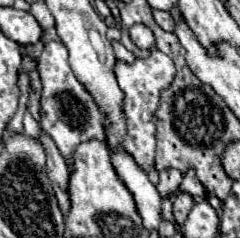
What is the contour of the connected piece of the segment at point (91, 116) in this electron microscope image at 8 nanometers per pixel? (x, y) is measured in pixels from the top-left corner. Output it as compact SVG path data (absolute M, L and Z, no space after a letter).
M51 41L45 45L41 57L37 59L37 71L41 77L41 117L39 127L43 133L47 133L57 149L61 151L67 165L75 163L75 149L81 143L87 143L91 139L101 141L109 147L107 141L107 129L105 129L105 115L99 111L97 101L91 97L91 93L79 83L75 73L69 65L69 53L67 47L61 41Z

